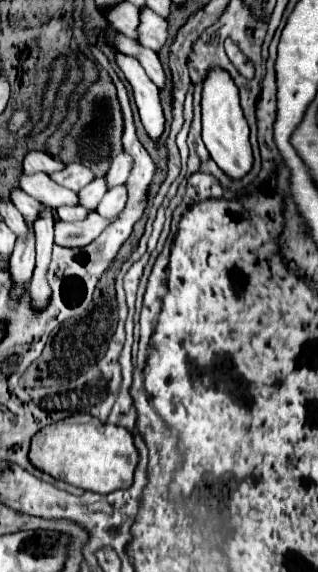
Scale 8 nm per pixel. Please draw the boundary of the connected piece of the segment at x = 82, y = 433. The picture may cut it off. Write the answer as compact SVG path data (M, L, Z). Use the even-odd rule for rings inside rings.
M79 413L41 429L31 441L31 459L39 469L51 473L55 479L85 491L109 495L115 489L129 489L133 485L139 453L133 443L133 435L125 427L101 423L93 415Z

